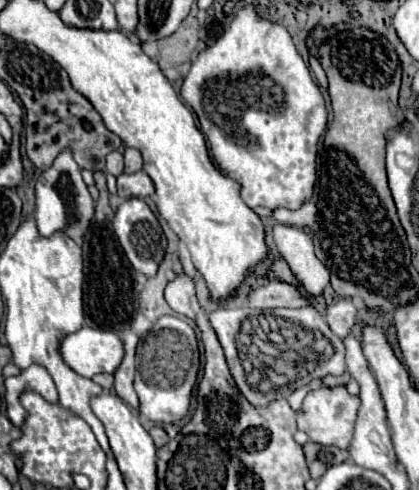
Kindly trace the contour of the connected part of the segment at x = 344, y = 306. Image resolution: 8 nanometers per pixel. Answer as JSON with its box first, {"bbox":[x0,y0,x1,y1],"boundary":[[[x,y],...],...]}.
{"bbox":[327,299,357,337],"boundary":[[[349,299],[333,301],[327,307],[327,325],[331,327],[331,331],[335,335],[345,337],[351,331],[351,327],[355,325],[355,315],[357,315],[357,309]]]}

